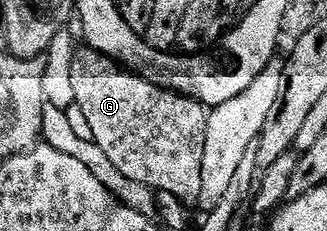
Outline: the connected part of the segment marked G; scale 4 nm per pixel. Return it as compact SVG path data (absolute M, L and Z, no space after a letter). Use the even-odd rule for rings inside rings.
M87 45L77 46L70 65L74 85L74 103L90 125L91 140L110 157L111 164L132 181L151 187L154 192L174 193L183 203L192 205L202 193L202 153L206 153L206 125L209 108L179 91L167 91L156 83L125 69L115 59Z

